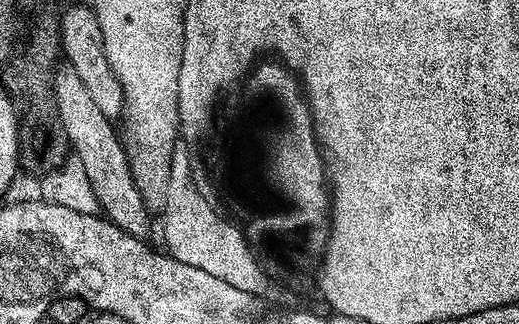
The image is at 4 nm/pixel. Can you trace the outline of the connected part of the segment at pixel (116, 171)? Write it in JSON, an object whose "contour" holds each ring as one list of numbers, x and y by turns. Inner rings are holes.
{"contour":[[62,65,54,73,54,100,60,117,60,125,64,125,64,133,70,142,71,152,84,165,84,173,96,193,96,201,101,214,129,235,145,236,150,227,151,212,142,199,140,189,136,189,134,174,130,168,130,156,126,153,125,142,114,132,115,124,104,113,84,89,80,77,69,65]]}

